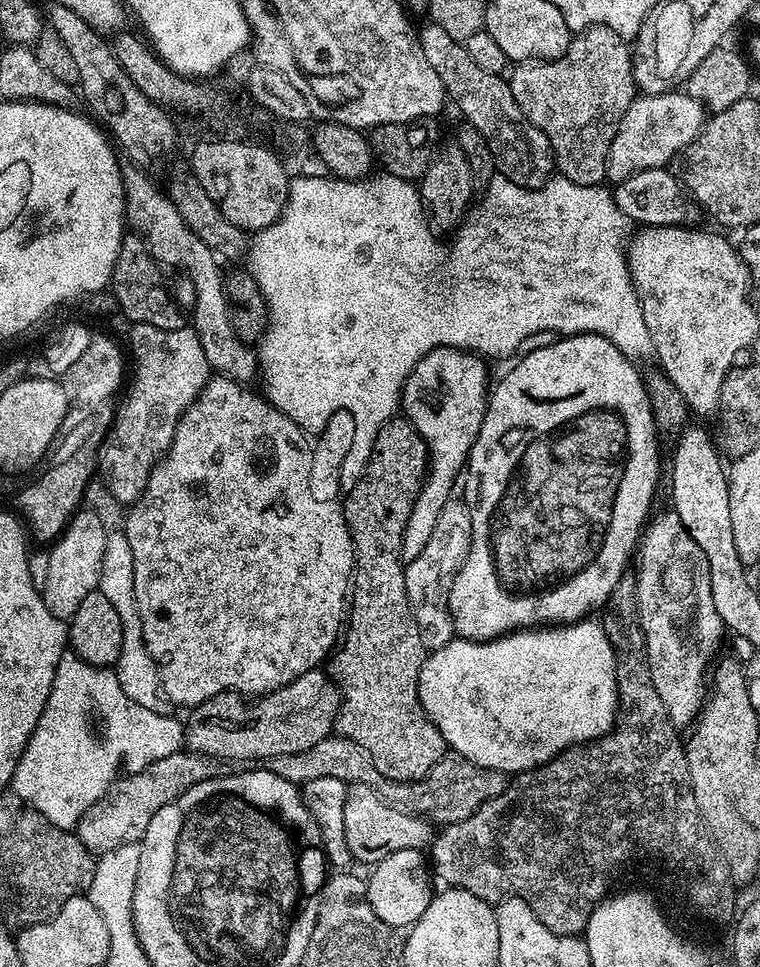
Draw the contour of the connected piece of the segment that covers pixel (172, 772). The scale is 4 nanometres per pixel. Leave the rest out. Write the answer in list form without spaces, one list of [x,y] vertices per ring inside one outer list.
[[[183,751],[171,752],[166,758],[158,758],[150,767],[140,772],[121,775],[121,780],[109,783],[106,794],[94,800],[89,808],[80,815],[74,831],[89,852],[99,854],[114,850],[114,846],[139,844],[150,826],[150,818],[170,802],[174,802],[190,786],[203,780],[213,780],[215,776],[233,776],[246,774],[250,770],[250,761],[246,758],[219,761],[213,756],[198,756]]]

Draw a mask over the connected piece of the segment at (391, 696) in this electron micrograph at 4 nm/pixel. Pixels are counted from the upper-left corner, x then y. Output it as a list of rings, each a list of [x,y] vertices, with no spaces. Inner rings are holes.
[[[400,414],[387,420],[382,430],[378,430],[378,438],[364,466],[364,473],[353,488],[347,489],[345,496],[348,497],[342,500],[344,517],[348,529],[352,531],[352,546],[356,549],[356,566],[344,649],[342,644],[330,660],[330,676],[338,685],[340,695],[334,723],[335,735],[345,736],[366,746],[366,750],[370,750],[374,766],[386,779],[409,782],[423,780],[429,770],[446,755],[442,734],[424,712],[418,698],[418,674],[424,665],[426,650],[422,646],[420,631],[408,605],[404,581],[405,561],[400,559],[406,518],[410,518],[410,510],[414,510],[414,498],[418,498],[427,470],[428,448],[416,427]]]

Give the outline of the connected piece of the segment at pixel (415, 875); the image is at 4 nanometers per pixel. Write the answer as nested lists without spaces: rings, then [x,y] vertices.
[[[418,848],[395,851],[380,860],[371,872],[366,882],[368,900],[378,915],[395,928],[408,928],[419,921],[434,895],[432,870],[425,853]]]

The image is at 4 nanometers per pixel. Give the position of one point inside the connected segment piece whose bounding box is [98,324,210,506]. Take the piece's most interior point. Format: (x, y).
(171, 368)

